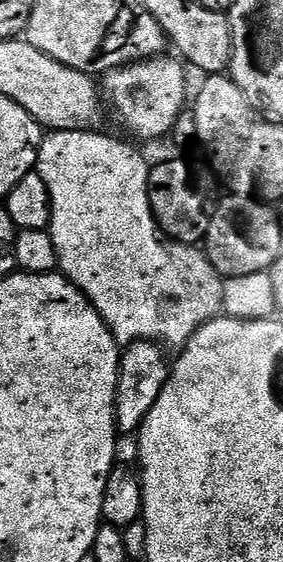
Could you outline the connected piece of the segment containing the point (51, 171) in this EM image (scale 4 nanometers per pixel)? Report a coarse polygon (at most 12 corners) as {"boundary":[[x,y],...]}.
{"boundary":[[49,131],[62,275],[117,344],[183,349],[222,312],[199,247],[167,239],[149,161]]}

